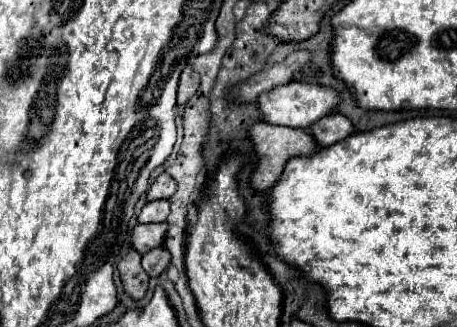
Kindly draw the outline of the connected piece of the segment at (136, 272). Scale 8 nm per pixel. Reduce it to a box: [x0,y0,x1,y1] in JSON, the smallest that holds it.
[118,248,150,300]

